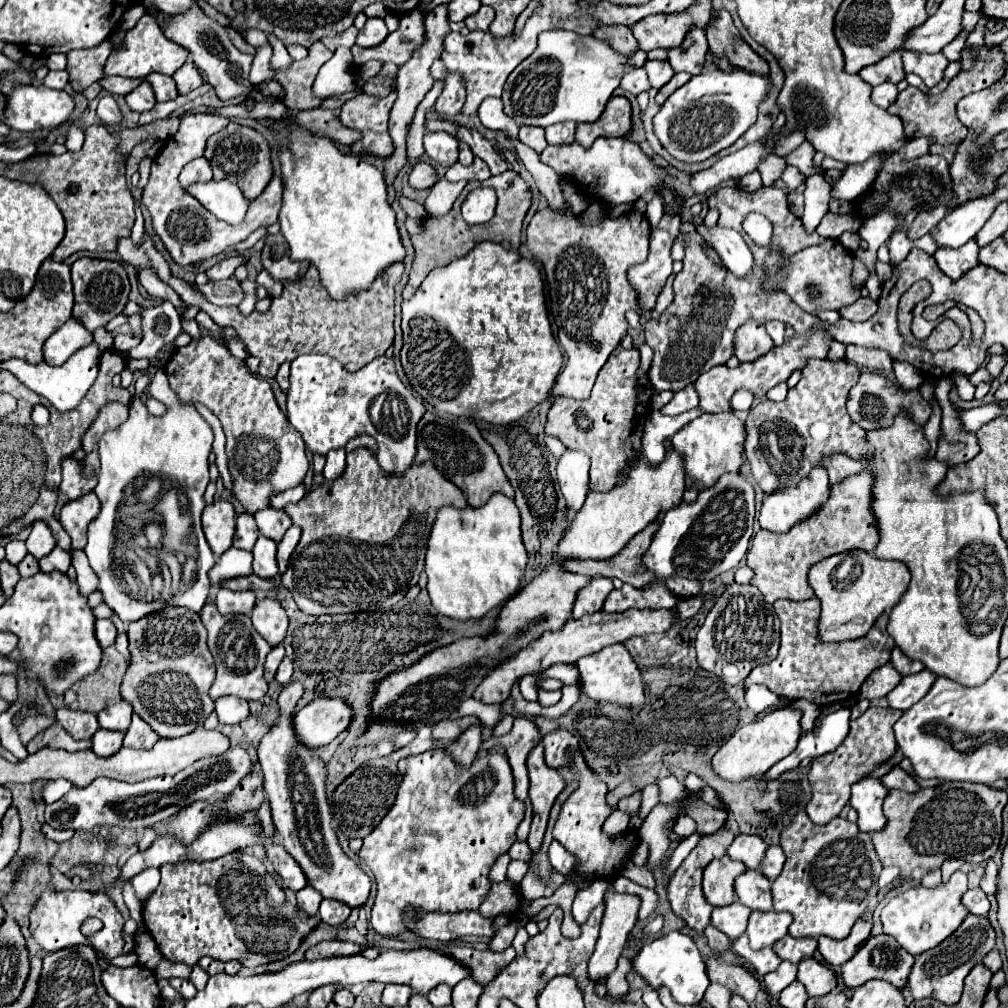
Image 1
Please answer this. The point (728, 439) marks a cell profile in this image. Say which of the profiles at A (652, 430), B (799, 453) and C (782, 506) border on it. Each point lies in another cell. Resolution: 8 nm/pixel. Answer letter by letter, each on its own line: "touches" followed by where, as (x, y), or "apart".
A: touches (685, 424)
B: touches (745, 437)
C: apart

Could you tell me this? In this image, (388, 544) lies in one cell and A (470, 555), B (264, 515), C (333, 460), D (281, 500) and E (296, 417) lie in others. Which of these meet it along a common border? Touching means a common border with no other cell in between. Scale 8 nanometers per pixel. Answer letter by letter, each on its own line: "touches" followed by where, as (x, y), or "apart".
A: touches (431, 528)
B: touches (288, 515)
C: touches (343, 470)
D: touches (295, 502)
E: touches (392, 474)

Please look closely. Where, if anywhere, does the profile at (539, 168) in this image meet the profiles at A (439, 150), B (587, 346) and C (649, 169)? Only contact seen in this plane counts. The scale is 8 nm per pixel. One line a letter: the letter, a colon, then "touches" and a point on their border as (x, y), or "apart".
A: apart
B: touches (557, 208)
C: touches (549, 166)

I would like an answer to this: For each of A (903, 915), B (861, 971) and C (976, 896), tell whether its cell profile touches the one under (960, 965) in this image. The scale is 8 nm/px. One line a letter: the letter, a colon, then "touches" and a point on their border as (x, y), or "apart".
A: touches (944, 939)
B: touches (910, 971)
C: touches (977, 915)

